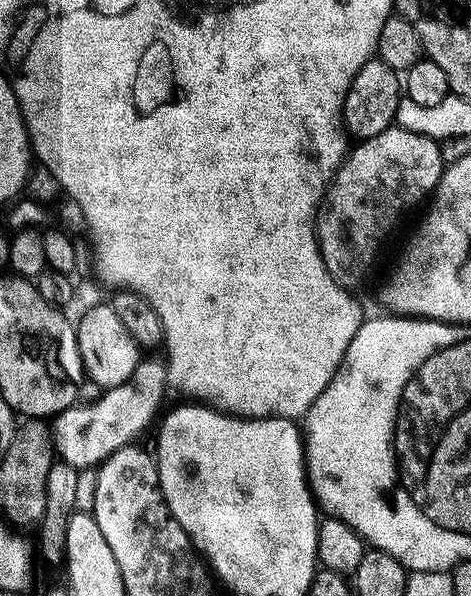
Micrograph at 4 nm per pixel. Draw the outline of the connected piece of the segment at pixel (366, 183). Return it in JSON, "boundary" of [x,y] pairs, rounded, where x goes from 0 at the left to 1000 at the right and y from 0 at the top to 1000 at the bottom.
{"boundary":[[[841,208],[805,221],[805,228],[764,233],[756,243],[715,280],[669,374],[686,443],[715,477],[735,483],[752,483],[773,470],[809,419],[809,404],[841,383],[866,346],[900,341],[917,327],[941,284],[921,233],[864,221]]]}

